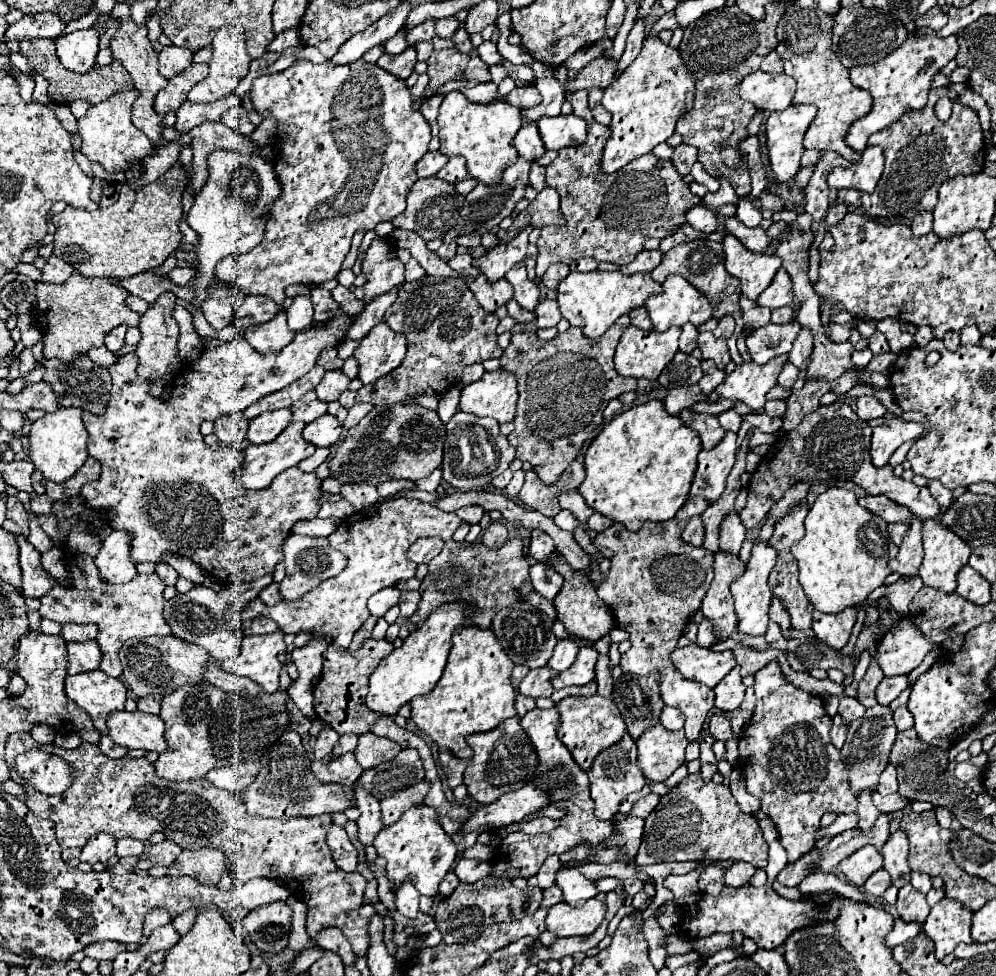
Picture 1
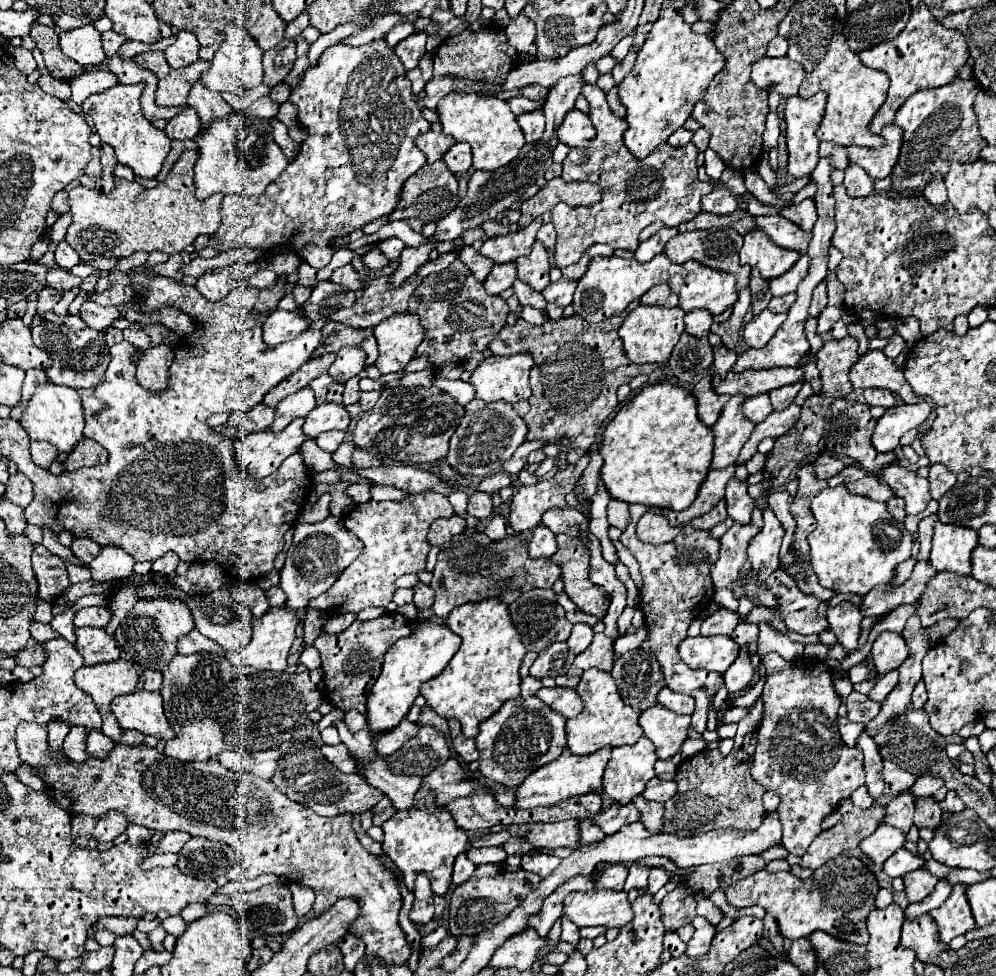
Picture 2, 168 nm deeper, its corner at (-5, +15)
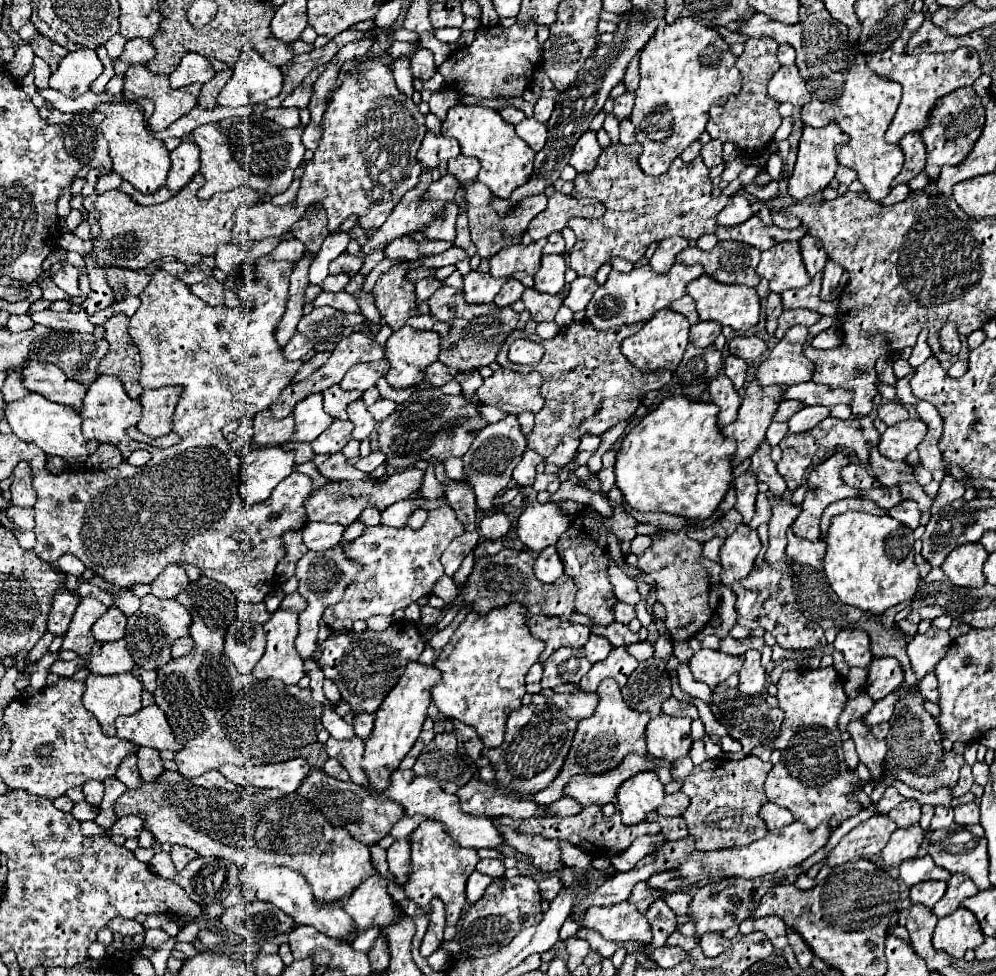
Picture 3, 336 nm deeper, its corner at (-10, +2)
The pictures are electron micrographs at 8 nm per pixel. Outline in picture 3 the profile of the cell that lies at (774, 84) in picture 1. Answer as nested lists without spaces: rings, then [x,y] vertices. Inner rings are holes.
[[[782,66],[768,82],[768,96],[776,102],[790,102],[794,106],[804,106],[810,100],[806,82],[796,66]]]

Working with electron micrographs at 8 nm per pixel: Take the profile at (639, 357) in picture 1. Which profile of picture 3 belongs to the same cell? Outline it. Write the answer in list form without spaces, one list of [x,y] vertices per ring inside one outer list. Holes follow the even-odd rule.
[[[664,308],[664,310],[656,312],[644,324],[642,330],[638,330],[634,336],[628,336],[622,342],[622,354],[644,374],[656,372],[656,370],[670,370],[670,372],[674,372],[676,366],[682,362],[684,350],[688,346],[688,330],[690,330],[690,324],[688,324],[688,320],[682,314]]]

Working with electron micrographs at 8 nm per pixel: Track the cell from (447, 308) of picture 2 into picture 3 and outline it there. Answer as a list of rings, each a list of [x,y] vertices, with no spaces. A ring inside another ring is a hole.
[[[446,286],[434,292],[434,296],[428,300],[428,306],[430,306],[430,316],[434,316],[440,322],[448,322],[452,326],[452,330],[448,330],[448,338],[442,338],[440,362],[444,362],[456,372],[492,364],[496,360],[500,346],[508,338],[510,330],[516,330],[520,320],[520,316],[510,306],[508,308],[498,308],[496,304],[470,306],[470,302],[464,302],[464,290]]]

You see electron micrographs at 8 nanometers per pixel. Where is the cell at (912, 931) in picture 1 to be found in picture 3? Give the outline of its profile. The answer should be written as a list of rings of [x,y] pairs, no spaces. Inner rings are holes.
[[[956,874],[950,878],[946,894],[938,900],[938,904],[932,908],[932,912],[938,918],[944,918],[948,914],[952,914],[954,910],[960,908],[960,902],[968,896],[974,896],[978,892],[978,888],[974,886],[974,882],[966,876],[966,874]]]

